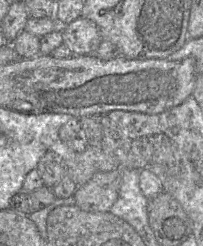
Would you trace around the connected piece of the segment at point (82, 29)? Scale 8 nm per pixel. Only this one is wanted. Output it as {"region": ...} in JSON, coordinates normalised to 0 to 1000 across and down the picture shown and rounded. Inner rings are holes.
{"region":[[[419,69],[305,106],[305,130],[310,175],[350,203],[355,224],[463,220],[502,167],[473,98]]]}

